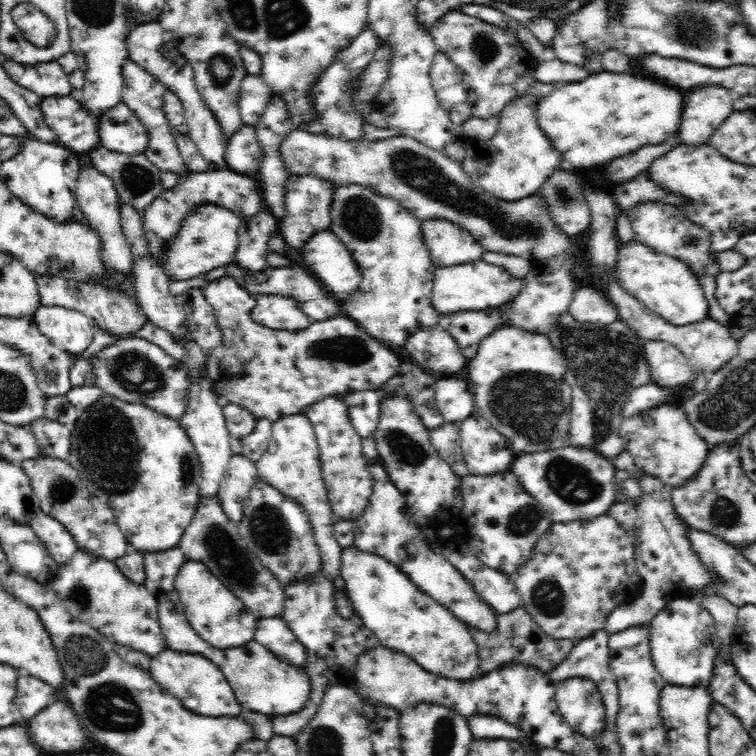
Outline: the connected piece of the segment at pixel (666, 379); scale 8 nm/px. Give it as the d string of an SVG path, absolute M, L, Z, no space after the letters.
M644 340L643 355L649 366L650 381L658 386L681 387L696 378L687 357L670 343Z

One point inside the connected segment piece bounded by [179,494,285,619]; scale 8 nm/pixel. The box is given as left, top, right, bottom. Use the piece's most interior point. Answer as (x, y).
(212, 537)

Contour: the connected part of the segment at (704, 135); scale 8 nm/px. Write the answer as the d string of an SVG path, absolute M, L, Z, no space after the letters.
M702 85L684 92L682 122L678 142L674 146L704 146L714 131L735 111L735 96L720 85Z

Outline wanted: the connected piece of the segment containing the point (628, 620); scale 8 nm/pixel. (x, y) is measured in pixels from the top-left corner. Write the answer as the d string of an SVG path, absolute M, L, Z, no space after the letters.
M625 450L618 456L615 456L613 465L616 470L626 470L630 473L629 477L636 477L640 487L642 487L642 496L630 499L625 502L616 502L612 504L608 515L611 515L620 526L633 538L635 545L635 563L637 566L638 576L641 578L641 588L634 600L629 603L620 603L608 616L605 622L605 630L612 634L625 628L630 628L636 625L650 623L651 620L658 614L671 600L676 600L679 597L691 598L690 592L700 592L706 590L714 580L718 580L716 573L710 571L706 565L702 564L698 553L692 549L692 543L688 539L688 527L686 527L684 519L679 516L678 512L672 504L671 489L657 478L652 478L647 474L641 474L637 470L632 456Z

